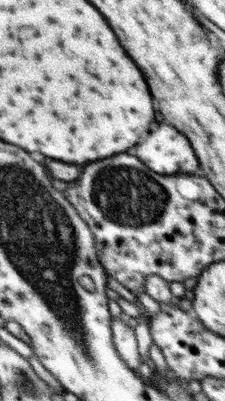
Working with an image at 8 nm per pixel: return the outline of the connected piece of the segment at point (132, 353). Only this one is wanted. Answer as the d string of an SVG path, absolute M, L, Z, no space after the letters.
M123 313L120 318L114 318L111 320L113 343L115 349L119 352L120 358L126 365L128 365L128 368L138 374L141 355L138 353L138 345L136 343L134 329L128 326L127 320L128 317Z

